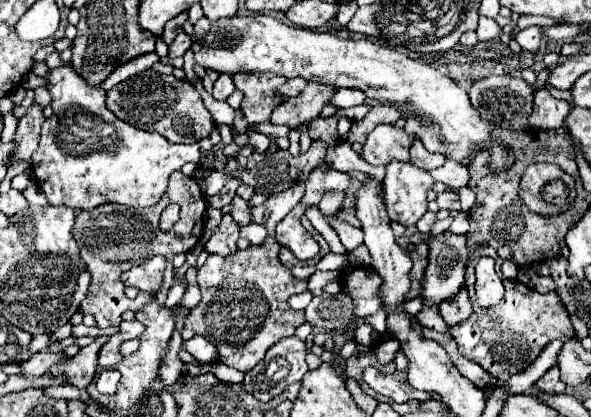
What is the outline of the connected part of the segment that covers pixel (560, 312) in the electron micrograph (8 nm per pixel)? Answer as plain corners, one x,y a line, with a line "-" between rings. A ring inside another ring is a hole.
507,281
503,301
487,309
475,305
471,319
459,323
449,333
463,357
479,363
491,377
507,381
511,375
525,371
547,343
553,339
567,341
571,337
567,331
573,331
573,325
555,293
537,293
519,281

